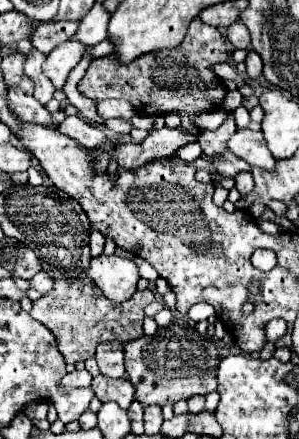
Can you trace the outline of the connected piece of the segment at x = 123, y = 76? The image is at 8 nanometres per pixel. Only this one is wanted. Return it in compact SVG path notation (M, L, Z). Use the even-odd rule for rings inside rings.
M195 17L189 27L189 35L175 49L141 55L127 65L117 61L115 55L93 59L85 77L79 81L79 91L93 101L123 97L131 101L137 115L167 115L177 111L181 115L181 127L191 129L191 133L199 133L191 123L191 115L219 107L227 93L221 79L211 71L213 63L227 61L227 45L215 27L207 25L205 33L205 23L201 23L199 17Z

